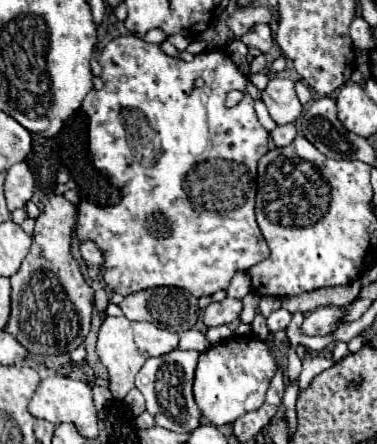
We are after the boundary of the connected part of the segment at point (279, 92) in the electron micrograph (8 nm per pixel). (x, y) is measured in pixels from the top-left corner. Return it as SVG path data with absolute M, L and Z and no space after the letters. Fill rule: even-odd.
M270 79L267 87L261 93L261 100L266 104L276 124L294 122L302 114L302 104L296 96L294 82L291 79Z

